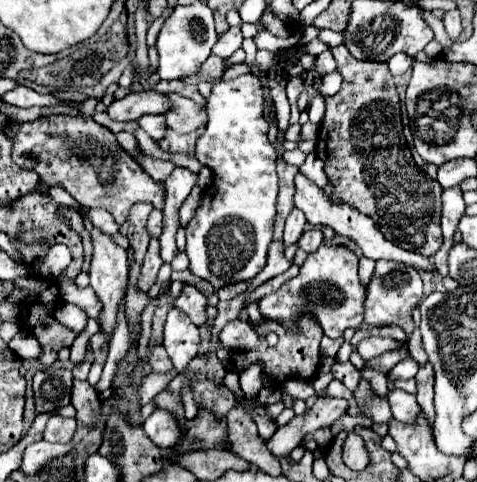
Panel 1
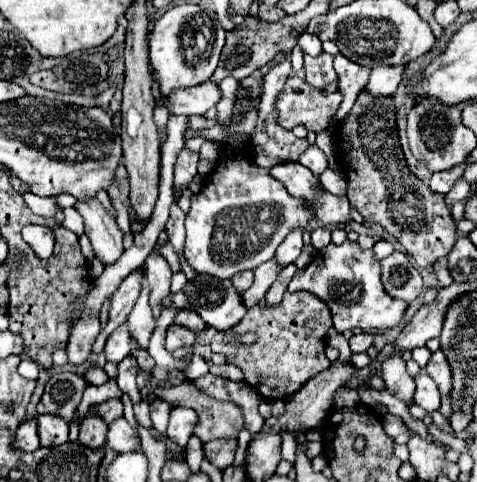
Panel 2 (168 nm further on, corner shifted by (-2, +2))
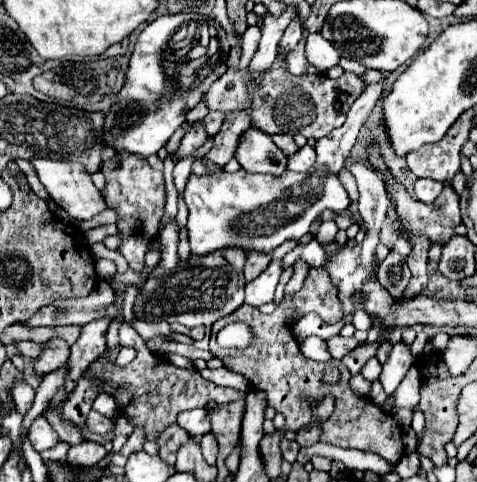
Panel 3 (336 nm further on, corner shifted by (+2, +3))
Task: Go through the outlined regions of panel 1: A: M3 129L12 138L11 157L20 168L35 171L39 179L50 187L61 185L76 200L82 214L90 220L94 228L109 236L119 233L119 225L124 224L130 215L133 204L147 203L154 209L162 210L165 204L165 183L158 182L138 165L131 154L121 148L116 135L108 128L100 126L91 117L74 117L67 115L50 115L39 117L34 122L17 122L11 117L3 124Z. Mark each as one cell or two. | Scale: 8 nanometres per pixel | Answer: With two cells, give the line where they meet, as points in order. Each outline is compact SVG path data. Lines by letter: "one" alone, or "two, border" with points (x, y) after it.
A: two, border (82, 210), (102, 207), (119, 224)

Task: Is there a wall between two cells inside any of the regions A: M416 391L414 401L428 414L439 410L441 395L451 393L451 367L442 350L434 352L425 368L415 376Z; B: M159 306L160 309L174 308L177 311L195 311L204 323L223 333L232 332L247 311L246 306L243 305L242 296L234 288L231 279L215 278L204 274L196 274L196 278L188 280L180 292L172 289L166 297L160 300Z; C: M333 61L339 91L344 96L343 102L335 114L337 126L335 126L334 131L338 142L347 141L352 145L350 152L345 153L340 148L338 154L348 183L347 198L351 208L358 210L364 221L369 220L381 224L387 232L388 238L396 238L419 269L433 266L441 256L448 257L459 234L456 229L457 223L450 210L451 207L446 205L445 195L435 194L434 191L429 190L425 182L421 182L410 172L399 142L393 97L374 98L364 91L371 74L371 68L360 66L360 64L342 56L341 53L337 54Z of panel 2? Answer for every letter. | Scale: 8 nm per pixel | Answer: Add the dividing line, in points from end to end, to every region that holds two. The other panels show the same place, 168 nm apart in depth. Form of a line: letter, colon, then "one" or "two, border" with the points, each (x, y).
A: two, border (425, 368), (437, 386), (440, 395)
B: one
C: two, border (363, 91), (355, 99), (347, 116), (337, 125)

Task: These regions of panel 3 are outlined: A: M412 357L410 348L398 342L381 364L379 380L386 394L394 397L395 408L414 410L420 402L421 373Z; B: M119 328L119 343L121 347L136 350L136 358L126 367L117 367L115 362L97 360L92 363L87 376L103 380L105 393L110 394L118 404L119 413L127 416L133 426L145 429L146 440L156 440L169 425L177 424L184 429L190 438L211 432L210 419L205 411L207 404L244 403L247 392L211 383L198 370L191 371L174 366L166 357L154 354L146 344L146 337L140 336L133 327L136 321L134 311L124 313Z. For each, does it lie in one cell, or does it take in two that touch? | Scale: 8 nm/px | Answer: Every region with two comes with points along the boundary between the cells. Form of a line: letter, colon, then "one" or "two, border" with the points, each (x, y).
A: two, border (412, 363), (393, 390), (392, 395)
B: two, border (204, 408), (195, 407), (182, 410), (174, 418), (175, 423)

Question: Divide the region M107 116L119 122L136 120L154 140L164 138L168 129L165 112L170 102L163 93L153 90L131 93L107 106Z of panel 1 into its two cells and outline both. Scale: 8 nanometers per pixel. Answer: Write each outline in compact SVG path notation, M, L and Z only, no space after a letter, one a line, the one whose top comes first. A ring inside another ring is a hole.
M153 90L131 93L107 106L107 116L119 122L137 120L143 114L163 114L169 111L170 102L163 93Z
M143 114L136 122L140 125L140 128L146 131L154 140L164 138L168 129L165 115L163 114Z

